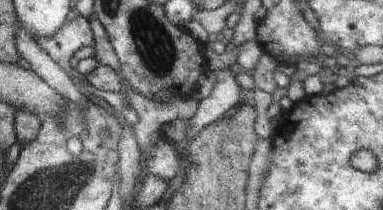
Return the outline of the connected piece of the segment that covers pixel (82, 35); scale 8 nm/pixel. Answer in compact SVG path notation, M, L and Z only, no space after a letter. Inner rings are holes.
M78 17L63 27L54 38L34 38L38 45L64 70L70 74L70 59L80 47L95 45L94 28L90 20Z

